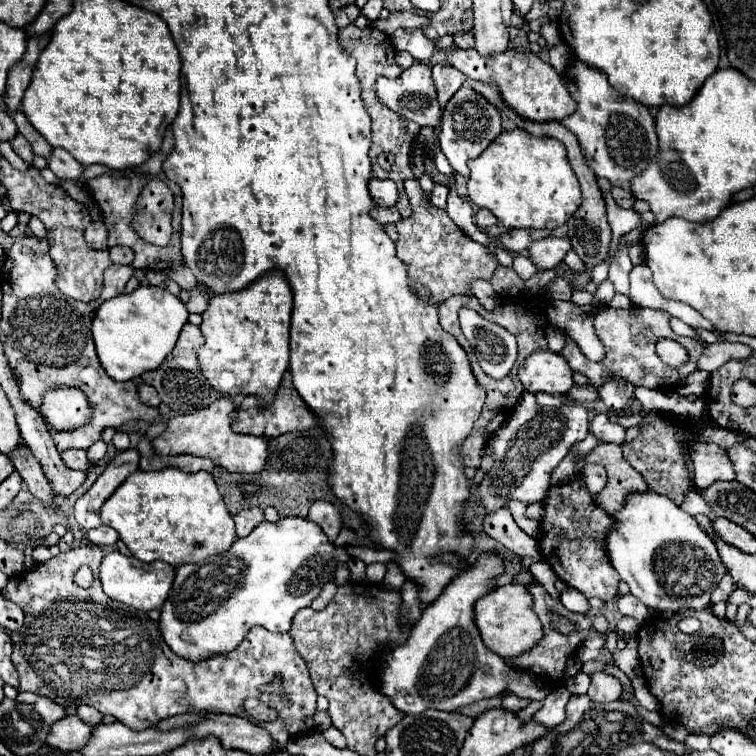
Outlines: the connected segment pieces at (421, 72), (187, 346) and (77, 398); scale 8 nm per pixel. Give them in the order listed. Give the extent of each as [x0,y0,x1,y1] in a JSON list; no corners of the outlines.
[[374,62,442,126],[142,322,212,414],[40,386,90,430]]

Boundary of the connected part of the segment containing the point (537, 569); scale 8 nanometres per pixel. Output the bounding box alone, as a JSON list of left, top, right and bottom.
[530,560,560,598]

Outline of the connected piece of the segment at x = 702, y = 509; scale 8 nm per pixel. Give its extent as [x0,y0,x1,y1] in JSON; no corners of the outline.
[682,488,710,516]

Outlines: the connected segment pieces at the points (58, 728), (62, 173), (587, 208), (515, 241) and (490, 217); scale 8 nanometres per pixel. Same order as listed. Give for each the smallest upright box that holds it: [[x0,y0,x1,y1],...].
[[48,714,94,750],[46,148,84,180],[470,82,612,268],[500,228,552,252],[474,208,498,228]]

